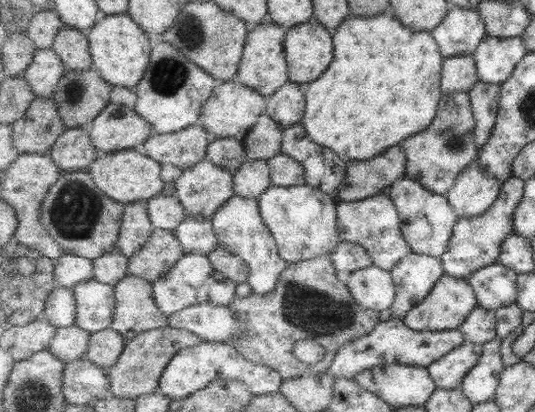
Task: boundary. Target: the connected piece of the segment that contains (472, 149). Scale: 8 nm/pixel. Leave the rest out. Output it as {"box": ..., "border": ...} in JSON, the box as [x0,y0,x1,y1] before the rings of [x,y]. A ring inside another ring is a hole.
{"box":[398,92,480,195],"border":[[[458,92],[442,96],[440,109],[432,126],[399,142],[398,147],[405,151],[408,160],[406,175],[429,188],[429,191],[445,195],[456,185],[460,173],[478,159],[480,154],[476,143],[476,120],[469,93]]]}

